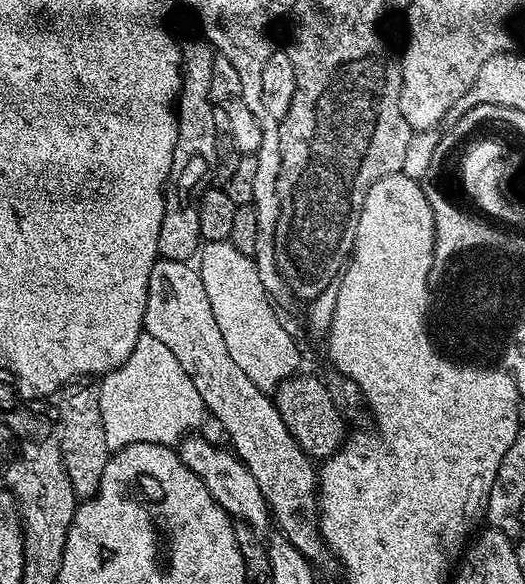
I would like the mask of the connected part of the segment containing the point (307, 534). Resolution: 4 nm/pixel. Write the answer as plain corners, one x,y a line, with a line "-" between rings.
161,258
155,260
148,278
144,332
145,335
164,342
164,346
172,350
176,362
184,366
184,374
192,378
207,413
215,416
220,426
224,426
229,447
248,466
252,478
256,478
256,486
260,486
260,494
264,494
266,507
277,531
285,535
309,561
317,562
322,555
325,557
328,549
322,535
318,533
318,474
315,461
306,455
288,426
284,426
284,418
280,418
273,399
258,388
256,382
252,382
252,378
248,378
248,374
244,374
244,370
236,366
232,354
228,354
228,342
224,342
224,334
220,334
220,326
216,326
216,314
212,314
212,302
208,302
208,290
204,290
202,273
193,263

